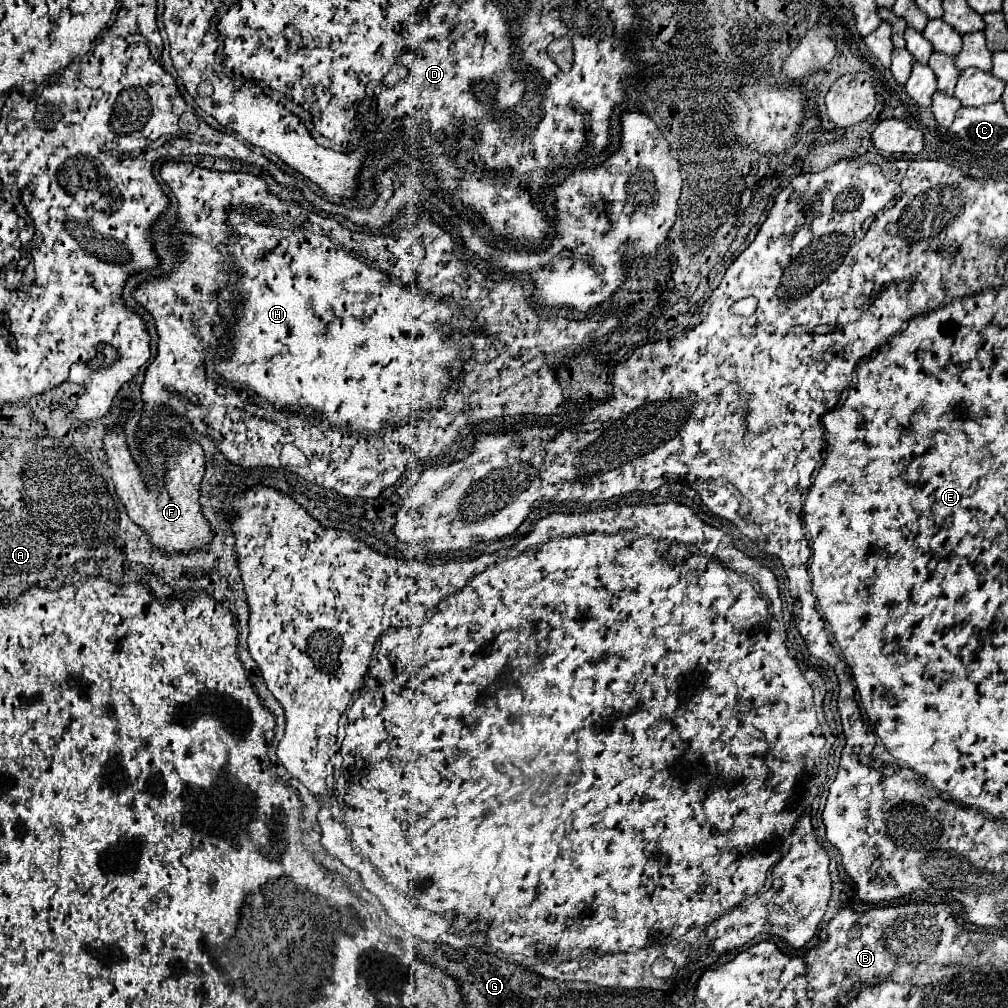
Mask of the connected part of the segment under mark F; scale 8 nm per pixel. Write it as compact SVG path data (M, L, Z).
M116 426L110 434L106 434L104 450L112 470L112 482L116 486L116 494L120 496L134 524L140 524L140 528L150 536L150 544L154 548L162 550L166 556L172 556L172 554L200 550L206 544L210 544L214 532L200 508L200 482L204 476L204 452L200 444L184 442L180 438L166 440L166 452L170 454L170 458L166 464L168 474L164 478L164 490L160 492L148 490L144 486L140 470L126 448L126 438L120 426Z

